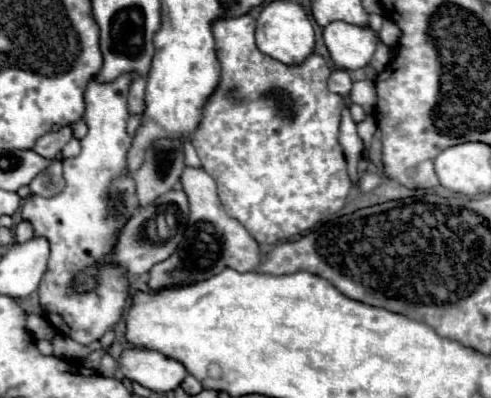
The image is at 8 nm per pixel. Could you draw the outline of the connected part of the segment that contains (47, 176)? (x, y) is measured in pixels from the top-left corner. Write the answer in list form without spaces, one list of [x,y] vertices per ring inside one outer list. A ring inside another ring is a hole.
[[[54,162],[54,166],[50,166],[48,170],[44,170],[42,174],[38,174],[32,182],[30,182],[30,190],[32,194],[38,194],[38,196],[56,196],[64,190],[66,182],[62,178],[62,162]]]

